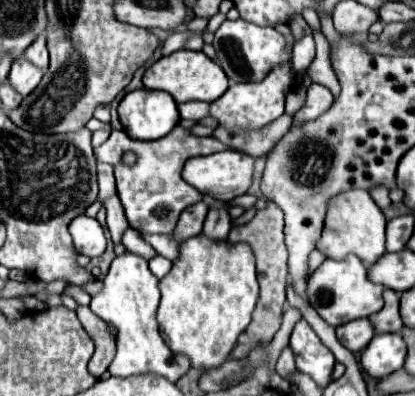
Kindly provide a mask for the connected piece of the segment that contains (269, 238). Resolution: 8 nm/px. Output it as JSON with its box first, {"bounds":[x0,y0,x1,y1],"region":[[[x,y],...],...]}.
{"bounds":[228,202,288,344],"region":[[[268,202],[268,208],[258,210],[256,216],[242,226],[232,226],[228,234],[228,242],[248,242],[252,244],[252,250],[256,254],[256,268],[258,268],[258,282],[260,282],[260,298],[256,304],[256,310],[252,314],[252,322],[246,330],[246,334],[252,338],[252,344],[260,344],[264,340],[272,340],[276,330],[282,322],[282,308],[286,302],[286,276],[288,276],[288,254],[284,244],[284,212],[274,204]]]}

